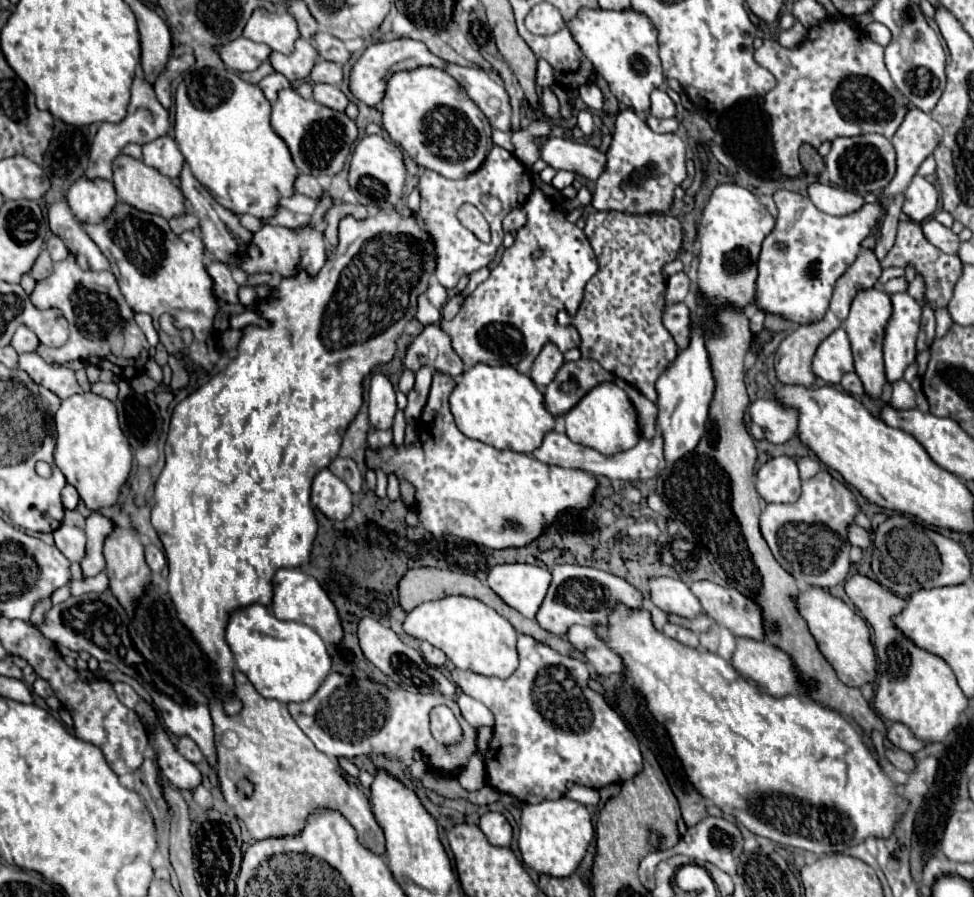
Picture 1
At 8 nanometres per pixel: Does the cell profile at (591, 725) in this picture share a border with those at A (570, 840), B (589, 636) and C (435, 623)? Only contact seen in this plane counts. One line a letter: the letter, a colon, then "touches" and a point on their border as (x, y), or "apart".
A: touches (544, 800)
B: touches (589, 667)
C: touches (492, 675)

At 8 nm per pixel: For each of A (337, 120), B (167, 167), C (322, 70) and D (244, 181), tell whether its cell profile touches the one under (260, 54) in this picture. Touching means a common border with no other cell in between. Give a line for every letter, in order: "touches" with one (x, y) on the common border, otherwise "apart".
A: apart
B: apart
C: apart
D: touches (231, 70)

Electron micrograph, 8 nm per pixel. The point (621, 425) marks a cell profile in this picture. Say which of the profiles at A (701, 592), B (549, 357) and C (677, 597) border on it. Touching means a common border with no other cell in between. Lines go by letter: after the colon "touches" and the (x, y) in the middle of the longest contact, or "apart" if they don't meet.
A: apart
B: apart
C: apart

